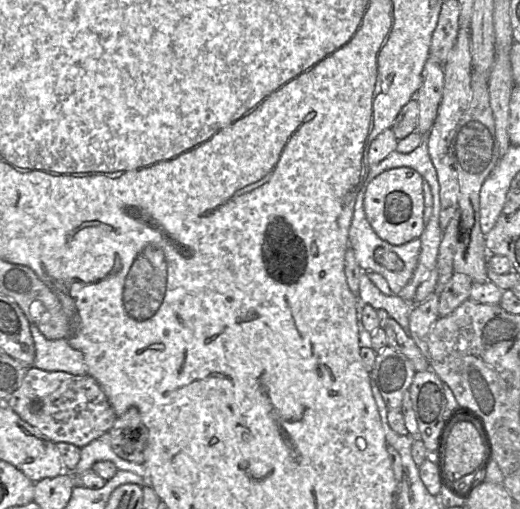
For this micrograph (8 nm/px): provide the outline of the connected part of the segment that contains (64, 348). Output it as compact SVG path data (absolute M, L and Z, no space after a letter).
M30 323L30 331L35 346L35 359L32 366L48 372L88 374L83 353L73 348L67 339L48 340L32 323Z

